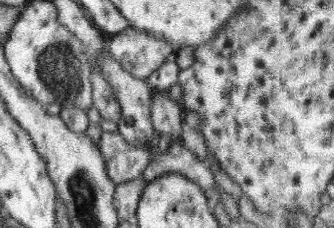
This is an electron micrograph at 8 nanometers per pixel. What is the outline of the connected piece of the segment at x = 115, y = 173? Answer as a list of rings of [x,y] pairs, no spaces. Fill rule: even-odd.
[[[102,131],[100,151],[106,171],[115,184],[141,177],[152,161],[151,151],[144,144],[130,144],[119,132]]]

